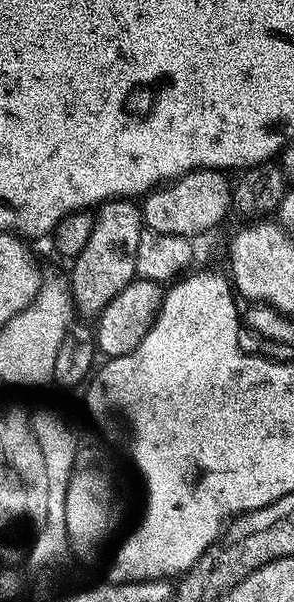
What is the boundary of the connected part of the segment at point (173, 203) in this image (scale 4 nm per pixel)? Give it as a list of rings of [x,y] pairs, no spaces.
[[[194,169],[172,184],[166,183],[144,198],[143,221],[163,235],[183,235],[192,238],[197,234],[213,231],[217,224],[234,208],[233,187],[228,177],[219,169]]]

